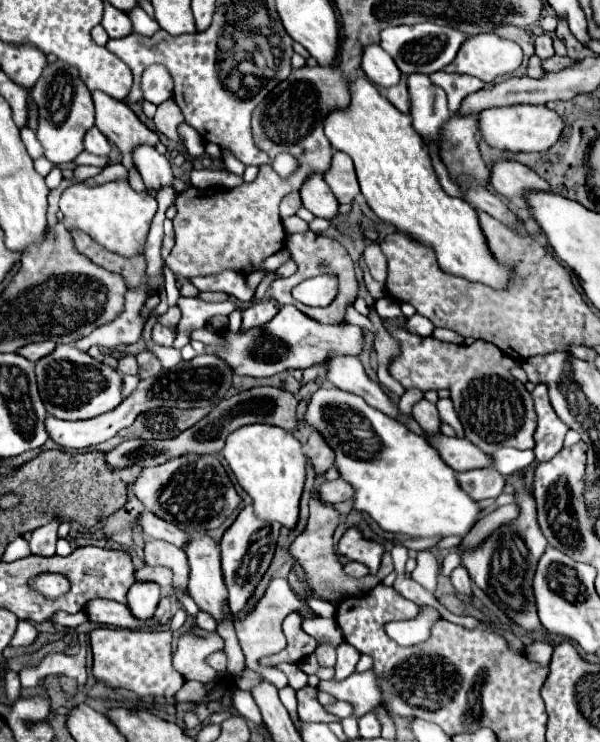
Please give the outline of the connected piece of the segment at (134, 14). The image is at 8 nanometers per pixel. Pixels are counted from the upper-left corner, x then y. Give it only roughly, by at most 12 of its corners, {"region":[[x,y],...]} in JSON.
{"region":[[140,7],[130,9],[132,33],[150,37],[160,29]]}

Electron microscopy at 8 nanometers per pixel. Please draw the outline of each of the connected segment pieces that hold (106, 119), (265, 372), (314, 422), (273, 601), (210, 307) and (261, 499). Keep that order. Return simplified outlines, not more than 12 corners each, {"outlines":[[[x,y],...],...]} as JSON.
{"outlines":[[[92,93],[96,127],[120,149],[134,169],[140,145],[158,145],[126,103]],[[294,305],[206,347],[238,375],[270,377],[358,355],[362,329]],[[322,385],[304,419],[354,509],[412,539],[482,507],[422,435]],[[272,579],[252,611],[234,627],[246,665],[274,687],[282,671],[258,669],[258,659],[286,645],[282,621],[304,605],[286,579]],[[180,297],[182,319],[174,347],[190,343],[190,333],[202,329],[214,315],[230,315],[236,305],[206,303]],[[274,425],[228,435],[222,455],[256,517],[296,529],[308,465]]]}

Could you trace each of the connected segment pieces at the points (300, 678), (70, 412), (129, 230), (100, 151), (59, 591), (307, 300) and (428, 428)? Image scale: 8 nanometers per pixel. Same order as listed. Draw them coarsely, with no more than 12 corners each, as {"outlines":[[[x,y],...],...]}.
{"outlines":[[[278,665],[292,689],[308,685],[308,675],[298,665]],[[56,345],[36,361],[58,419],[90,419],[122,401],[122,375]],[[126,181],[70,185],[62,223],[122,257],[144,253],[156,199]],[[92,127],[84,149],[98,157],[110,155],[110,141]],[[38,573],[30,587],[48,599],[68,593],[62,573]],[[332,275],[306,279],[294,287],[294,299],[324,307],[336,297]],[[422,399],[414,405],[412,417],[426,435],[440,433],[438,409]]]}

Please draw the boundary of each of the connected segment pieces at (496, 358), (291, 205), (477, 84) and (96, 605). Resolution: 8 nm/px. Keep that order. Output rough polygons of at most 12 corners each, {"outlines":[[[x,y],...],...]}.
{"outlines":[[[384,319],[388,373],[404,389],[448,387],[466,439],[532,449],[536,413],[514,359]],[[298,193],[286,195],[280,203],[280,217],[292,217],[302,207]],[[446,71],[430,75],[446,91],[448,107],[458,111],[466,95],[484,87],[472,75]],[[94,599],[88,619],[120,629],[160,629],[154,617],[134,617],[118,601]]]}

